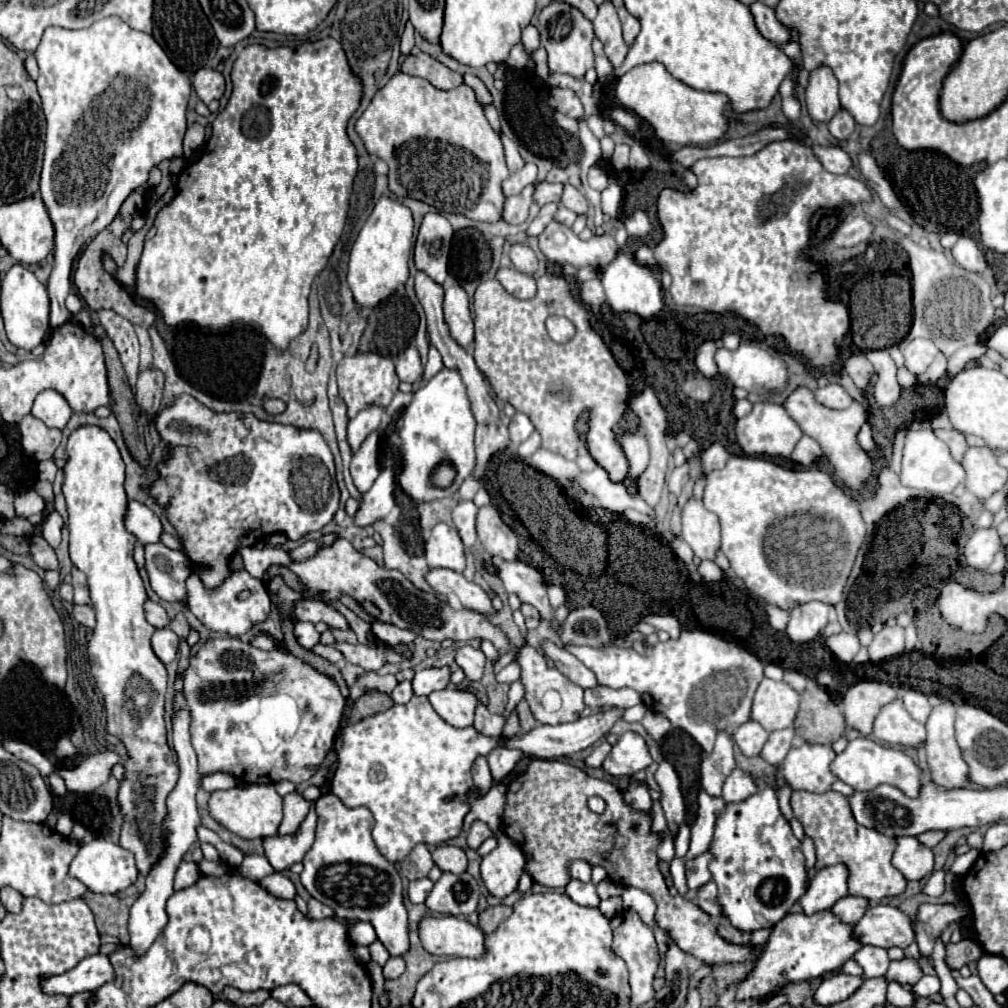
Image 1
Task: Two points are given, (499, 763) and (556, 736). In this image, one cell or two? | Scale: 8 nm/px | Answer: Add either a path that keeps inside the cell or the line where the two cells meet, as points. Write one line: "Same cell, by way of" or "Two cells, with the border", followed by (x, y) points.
Two cells, with the border (503, 742), (505, 746), (509, 746), (509, 748), (521, 749), (523, 751), (523, 756)

